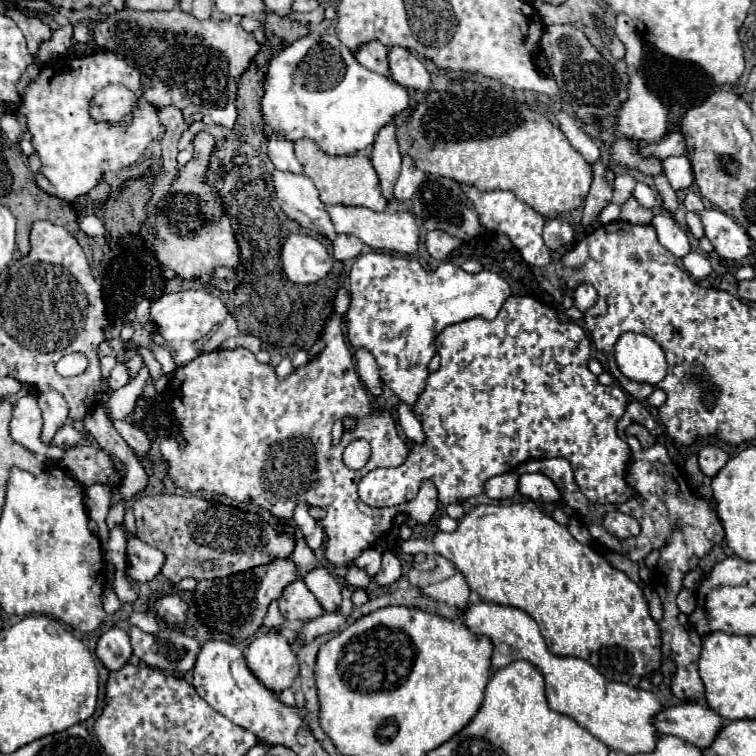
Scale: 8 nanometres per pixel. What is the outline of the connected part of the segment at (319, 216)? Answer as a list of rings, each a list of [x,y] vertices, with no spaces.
[[[273,170],[269,186],[273,188],[275,200],[289,218],[297,220],[301,226],[317,232],[319,236],[329,240],[335,238],[335,228],[319,200],[319,192],[305,174]]]

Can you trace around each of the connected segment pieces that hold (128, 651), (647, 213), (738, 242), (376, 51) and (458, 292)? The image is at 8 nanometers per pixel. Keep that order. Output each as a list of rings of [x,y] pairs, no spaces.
[[[113,626],[99,638],[95,654],[109,670],[121,670],[133,656],[129,634],[123,628]]]
[[[631,197],[621,206],[620,219],[631,224],[651,224],[653,212],[649,208],[643,208],[635,198]]]
[[[687,192],[685,208],[697,212],[703,222],[705,236],[711,240],[715,252],[725,260],[743,260],[751,252],[751,238],[725,212],[707,206],[695,192]]]
[[[373,40],[367,44],[361,44],[359,50],[355,52],[355,58],[359,60],[359,64],[363,64],[365,68],[379,72],[383,76],[389,76],[389,64],[387,64],[387,46],[383,46],[381,42]]]
[[[385,252],[359,254],[351,266],[349,292],[351,304],[345,314],[349,344],[355,350],[365,348],[375,356],[383,384],[409,408],[417,404],[417,396],[425,390],[427,366],[437,352],[435,340],[439,330],[475,316],[495,320],[511,296],[509,284],[495,272],[467,274],[451,262],[441,264],[435,272],[425,272],[415,258]]]

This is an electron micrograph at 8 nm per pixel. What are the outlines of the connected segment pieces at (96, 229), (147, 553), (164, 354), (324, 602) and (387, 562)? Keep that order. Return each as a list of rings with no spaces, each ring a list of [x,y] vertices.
[[[85,214],[79,218],[79,228],[87,234],[87,236],[103,236],[105,234],[105,228],[103,228],[103,222],[95,216],[95,214]]]
[[[127,534],[127,540],[127,576],[141,584],[153,580],[163,566],[163,552],[145,542],[139,542],[139,538],[133,534]]]
[[[155,346],[155,348],[153,348],[153,354],[155,354],[157,362],[161,364],[163,374],[171,374],[171,372],[177,368],[177,364],[175,364],[173,356],[169,354],[169,350],[165,350],[165,348],[161,348],[161,346]]]
[[[315,568],[303,578],[325,612],[335,612],[341,606],[341,584],[327,568]]]
[[[385,550],[385,552],[383,552],[381,570],[379,570],[379,574],[375,576],[377,586],[391,586],[395,580],[399,580],[399,576],[401,576],[399,558],[397,558],[391,550]]]

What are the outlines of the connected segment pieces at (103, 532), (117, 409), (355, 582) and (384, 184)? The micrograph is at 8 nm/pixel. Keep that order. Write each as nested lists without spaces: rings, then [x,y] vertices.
[[[95,484],[91,486],[87,492],[85,492],[85,504],[87,504],[87,510],[89,510],[89,516],[99,524],[99,540],[101,542],[107,542],[109,540],[109,530],[105,526],[105,516],[107,516],[107,510],[111,506],[111,496],[109,496],[109,488],[103,486],[103,484]]]
[[[143,366],[135,380],[131,380],[127,386],[113,392],[113,398],[107,404],[107,416],[111,420],[127,418],[133,412],[139,396],[143,394],[143,386],[147,380],[149,380],[149,370],[147,370],[147,366]]]
[[[349,568],[349,574],[345,577],[347,584],[353,586],[353,588],[359,588],[359,590],[365,590],[369,586],[369,576],[365,570],[359,570],[359,568]]]
[[[387,124],[385,128],[379,130],[375,144],[373,144],[373,152],[371,152],[371,162],[373,162],[373,168],[377,170],[377,176],[381,182],[381,192],[385,196],[385,200],[389,204],[395,202],[393,184],[397,182],[397,176],[401,170],[401,154],[397,148],[393,124]]]

